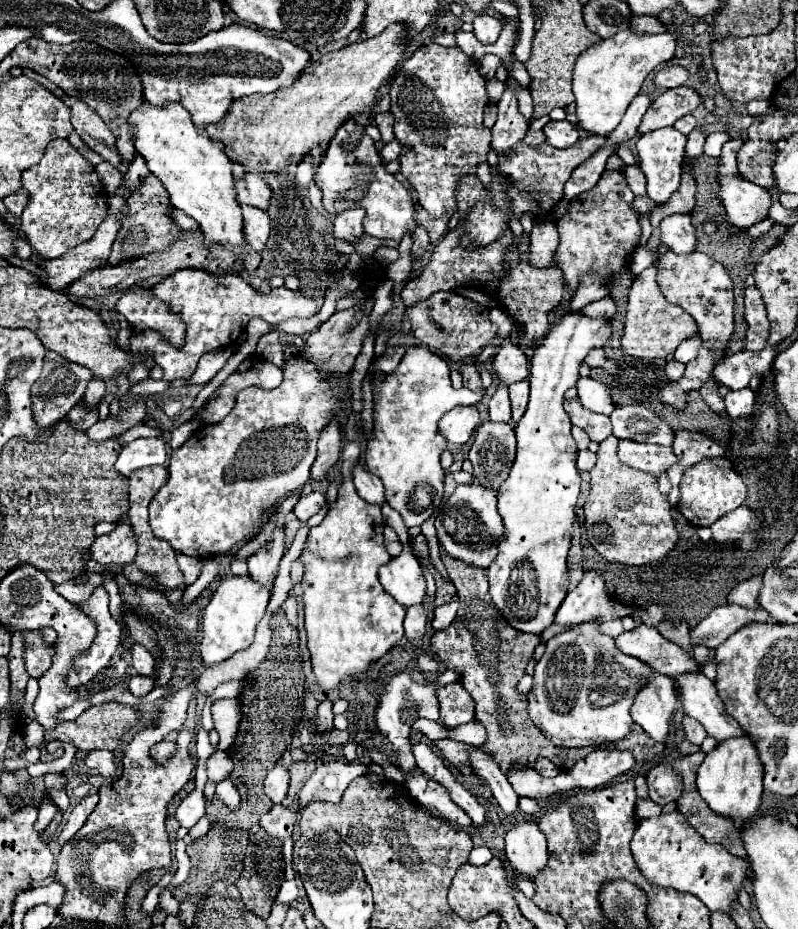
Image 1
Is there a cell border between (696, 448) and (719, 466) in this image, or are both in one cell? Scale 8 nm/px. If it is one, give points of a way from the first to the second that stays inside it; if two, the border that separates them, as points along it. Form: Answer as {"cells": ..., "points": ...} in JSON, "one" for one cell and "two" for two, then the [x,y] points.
{"cells":"two","points":[[679,487],[684,471],[688,467],[699,463],[703,458],[720,456],[727,457],[733,461]]}

